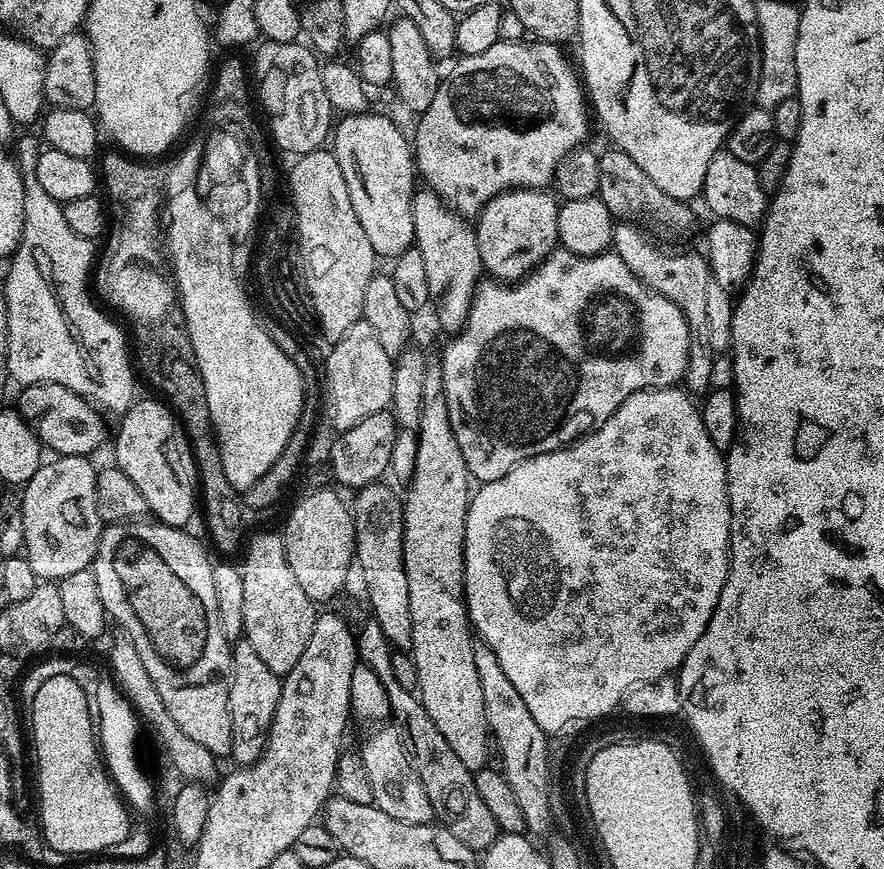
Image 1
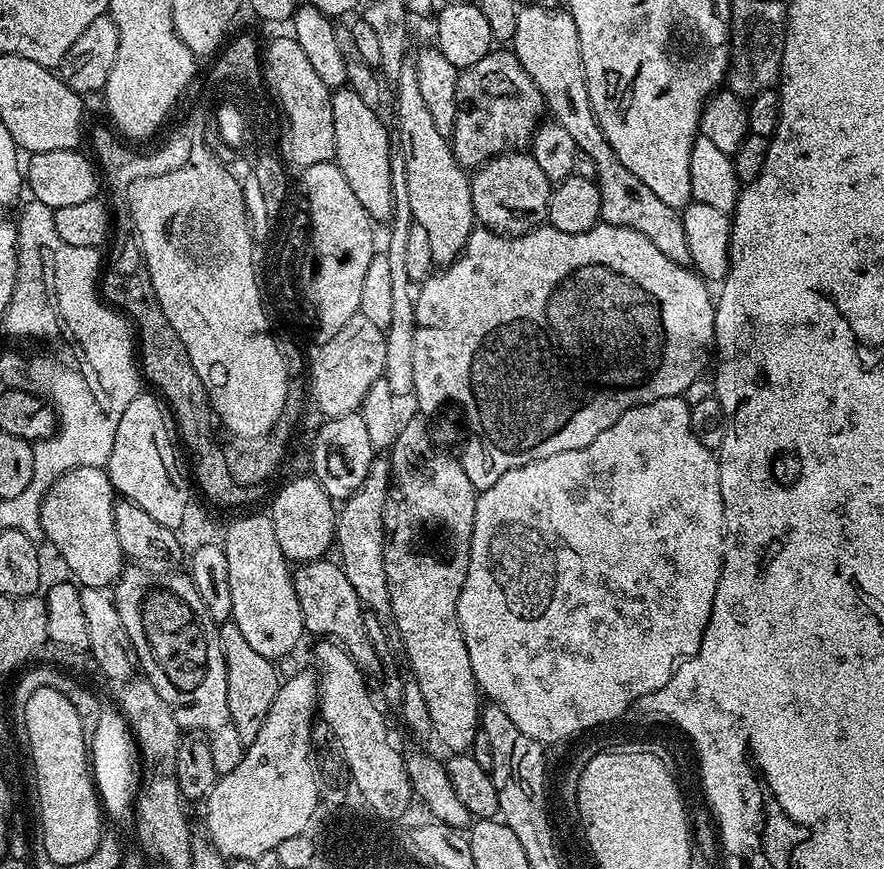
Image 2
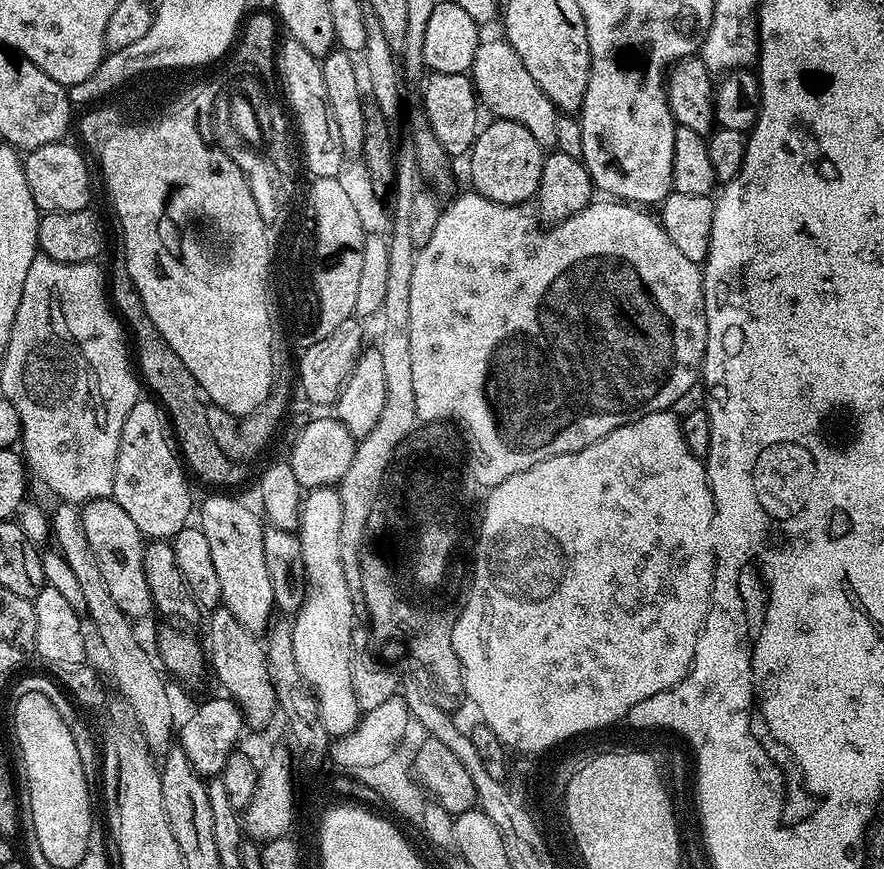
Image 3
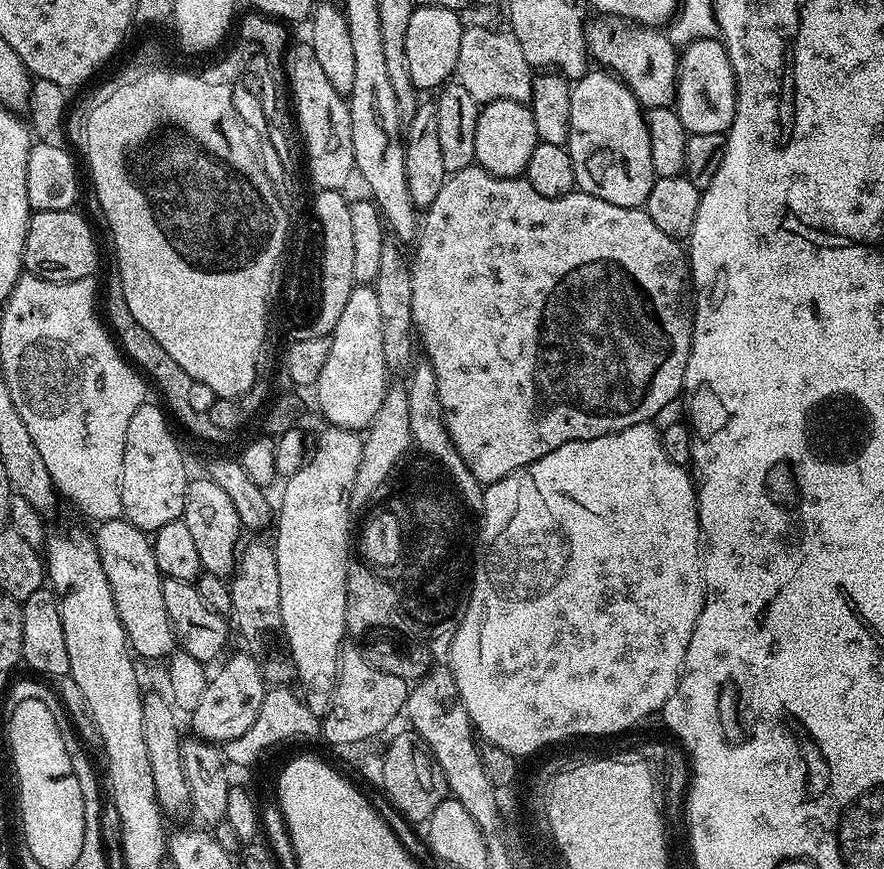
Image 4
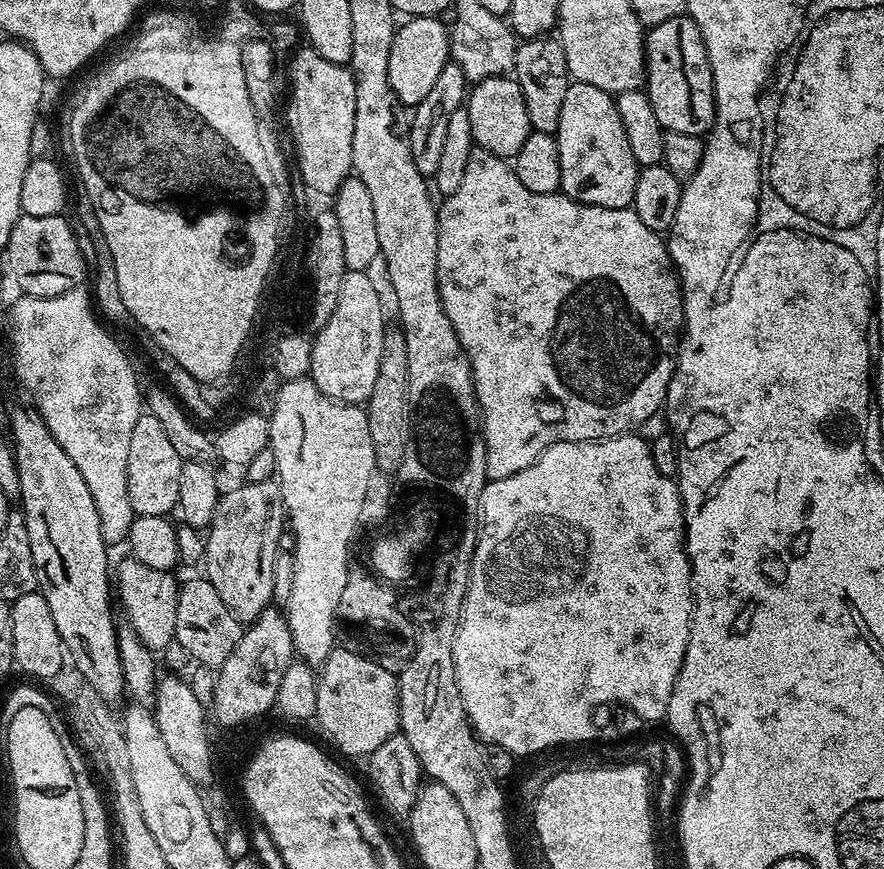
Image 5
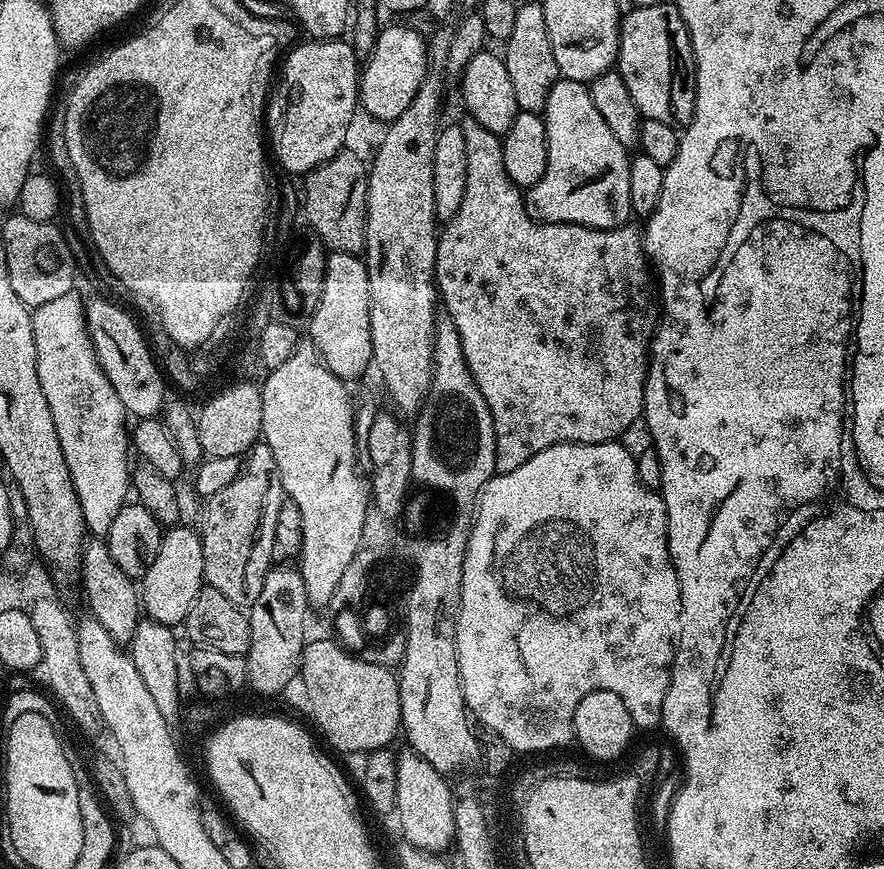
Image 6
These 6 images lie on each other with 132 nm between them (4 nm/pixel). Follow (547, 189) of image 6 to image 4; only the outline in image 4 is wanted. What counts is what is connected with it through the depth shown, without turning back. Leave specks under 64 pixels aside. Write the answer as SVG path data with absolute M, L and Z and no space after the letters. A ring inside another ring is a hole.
M589 70L571 85L566 147L574 166L574 178L579 191L594 198L602 198L602 202L614 202L614 206L644 207L658 178L654 162L650 162L650 134L646 112L636 100L636 95L611 72Z

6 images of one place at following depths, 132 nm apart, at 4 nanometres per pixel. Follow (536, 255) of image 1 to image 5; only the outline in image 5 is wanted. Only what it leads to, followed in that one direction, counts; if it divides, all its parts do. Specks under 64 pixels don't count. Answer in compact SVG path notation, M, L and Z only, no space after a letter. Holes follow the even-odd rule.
M511 75L491 76L475 81L466 97L466 107L470 114L473 145L495 156L514 158L518 150L522 150L522 142L526 142L526 138L533 132L522 90Z

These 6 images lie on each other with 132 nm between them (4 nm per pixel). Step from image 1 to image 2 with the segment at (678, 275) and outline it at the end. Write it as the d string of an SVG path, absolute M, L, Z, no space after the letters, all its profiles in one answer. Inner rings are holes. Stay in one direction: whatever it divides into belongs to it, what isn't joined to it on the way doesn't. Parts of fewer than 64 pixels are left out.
M521 7L518 30L514 30L510 48L544 95L547 111L550 116L552 112L554 123L562 126L562 130L567 130L574 137L577 149L594 160L594 179L600 191L601 221L646 234L646 238L650 238L650 242L654 242L654 246L658 246L666 258L675 264L687 265L688 246L683 215L677 209L666 206L666 202L662 202L662 198L658 198L658 194L654 194L654 190L650 190L642 178L634 178L634 174L622 166L618 154L614 154L614 146L606 142L606 134L602 134L602 126L594 114L586 86L578 26L574 26L574 18L559 7Z

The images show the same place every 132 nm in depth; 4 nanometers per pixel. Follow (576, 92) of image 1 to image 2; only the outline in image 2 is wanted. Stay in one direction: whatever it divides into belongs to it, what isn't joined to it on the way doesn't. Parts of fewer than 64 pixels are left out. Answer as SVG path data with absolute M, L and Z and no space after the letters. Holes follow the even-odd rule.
M493 50L482 62L463 69L456 78L456 117L450 133L452 152L465 170L475 170L485 160L531 145L540 115L545 115L544 95L508 50Z

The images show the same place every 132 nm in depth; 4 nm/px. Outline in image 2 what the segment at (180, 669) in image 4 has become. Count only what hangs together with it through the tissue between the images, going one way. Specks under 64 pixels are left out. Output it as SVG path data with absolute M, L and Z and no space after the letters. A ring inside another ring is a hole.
M78 466L62 474L40 504L40 521L44 540L56 547L57 554L72 571L71 579L77 585L85 588L112 588L119 580L126 567L126 557L122 546L118 546L118 530L114 530L114 489L104 468Z

